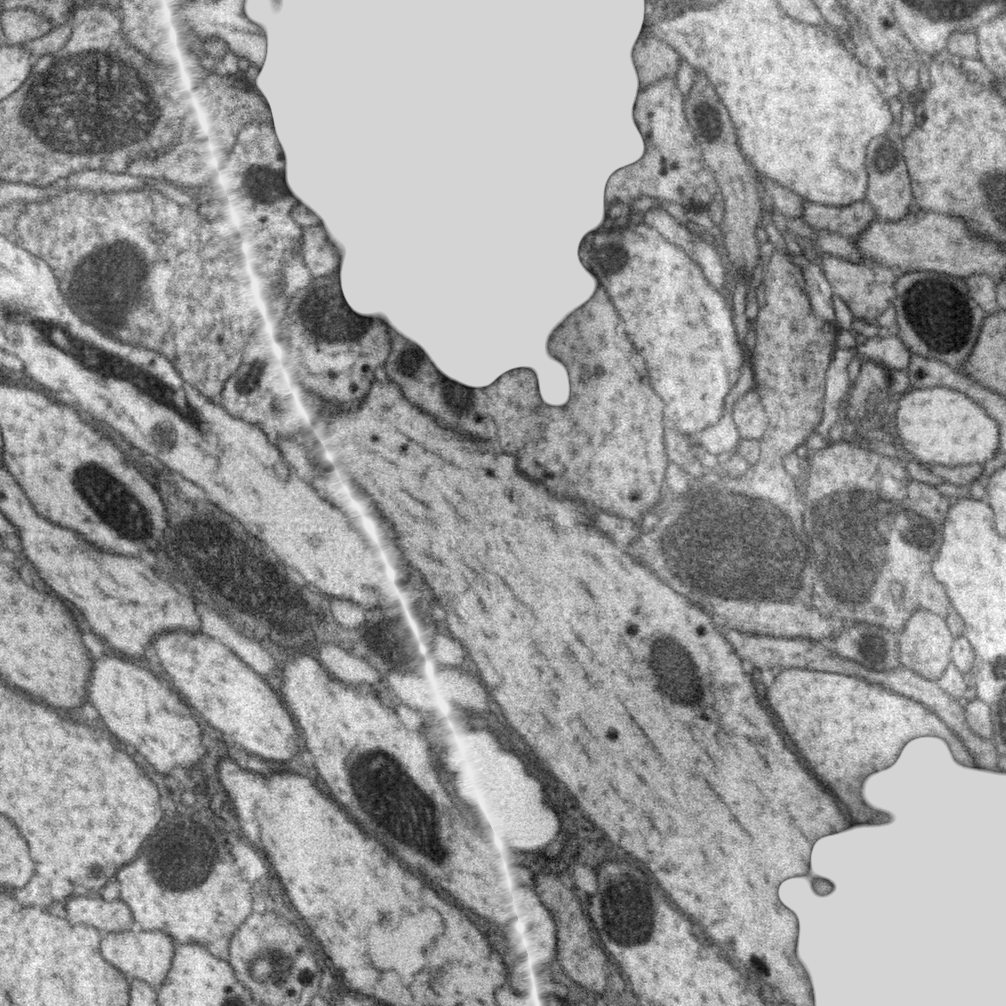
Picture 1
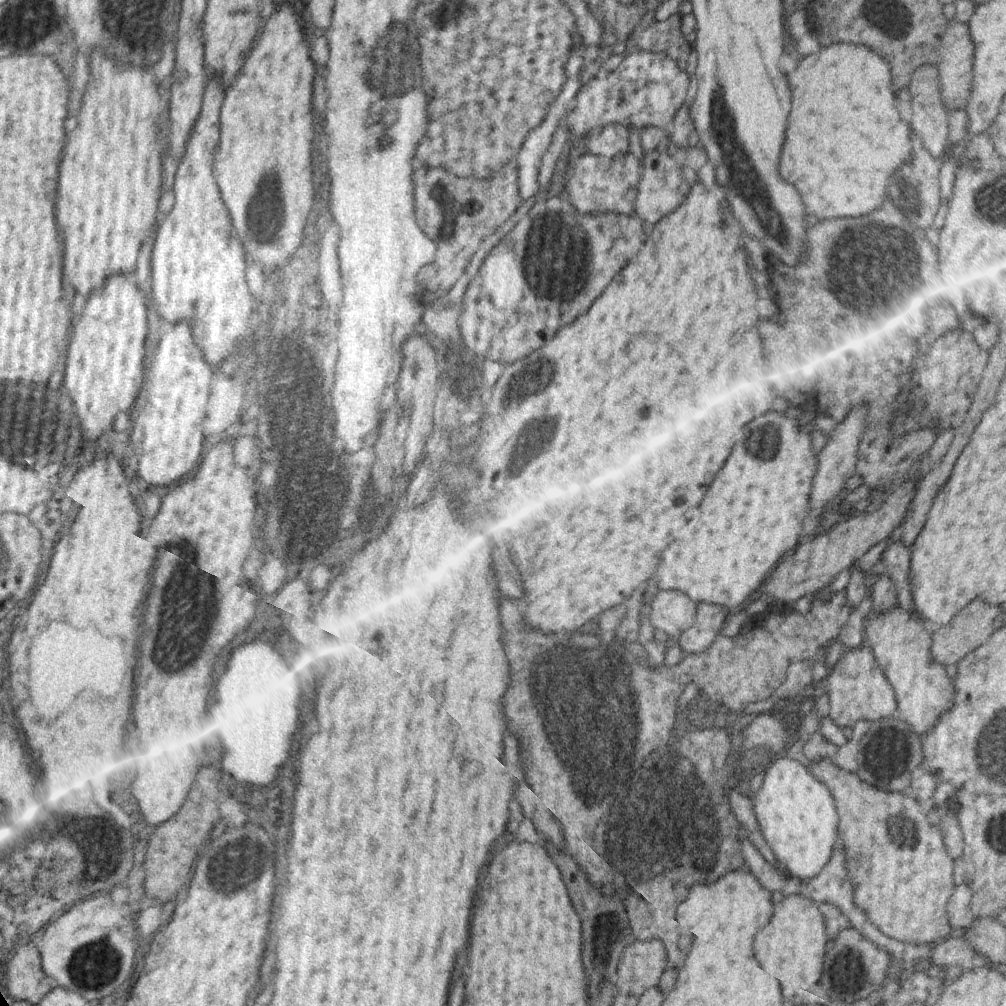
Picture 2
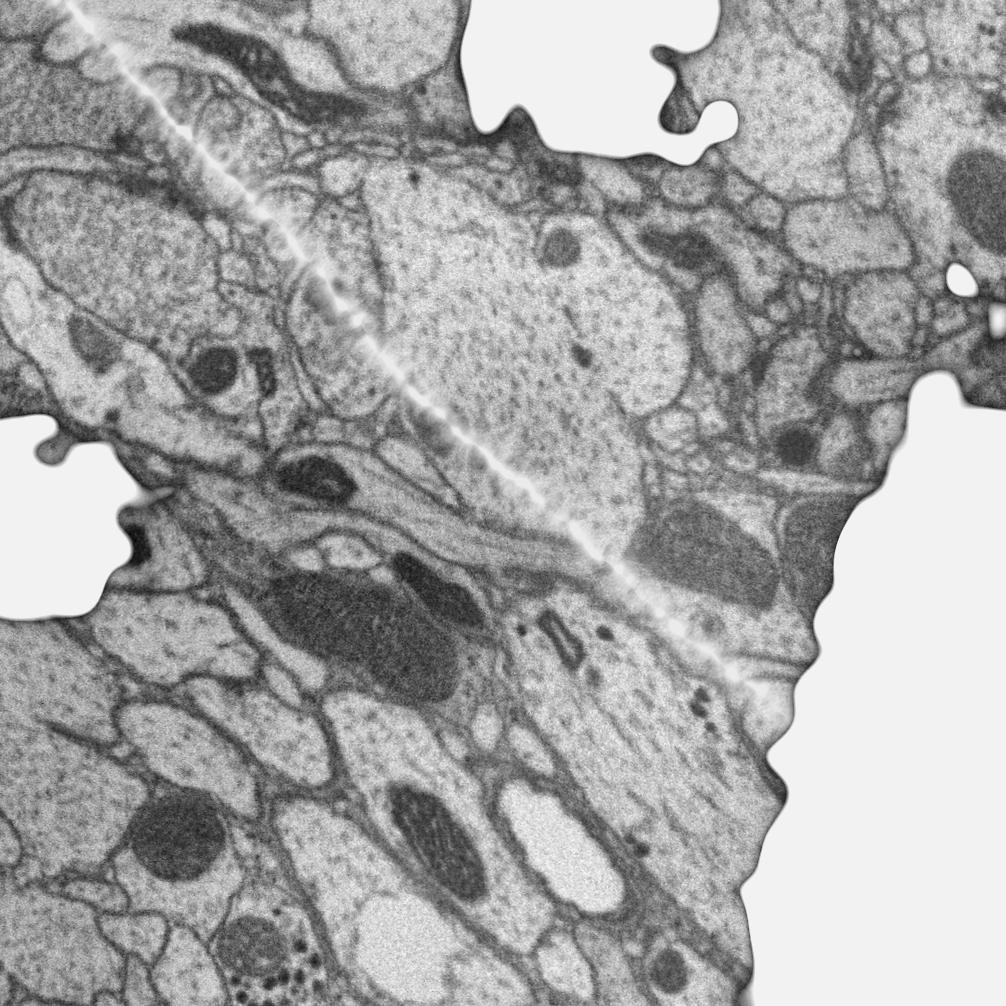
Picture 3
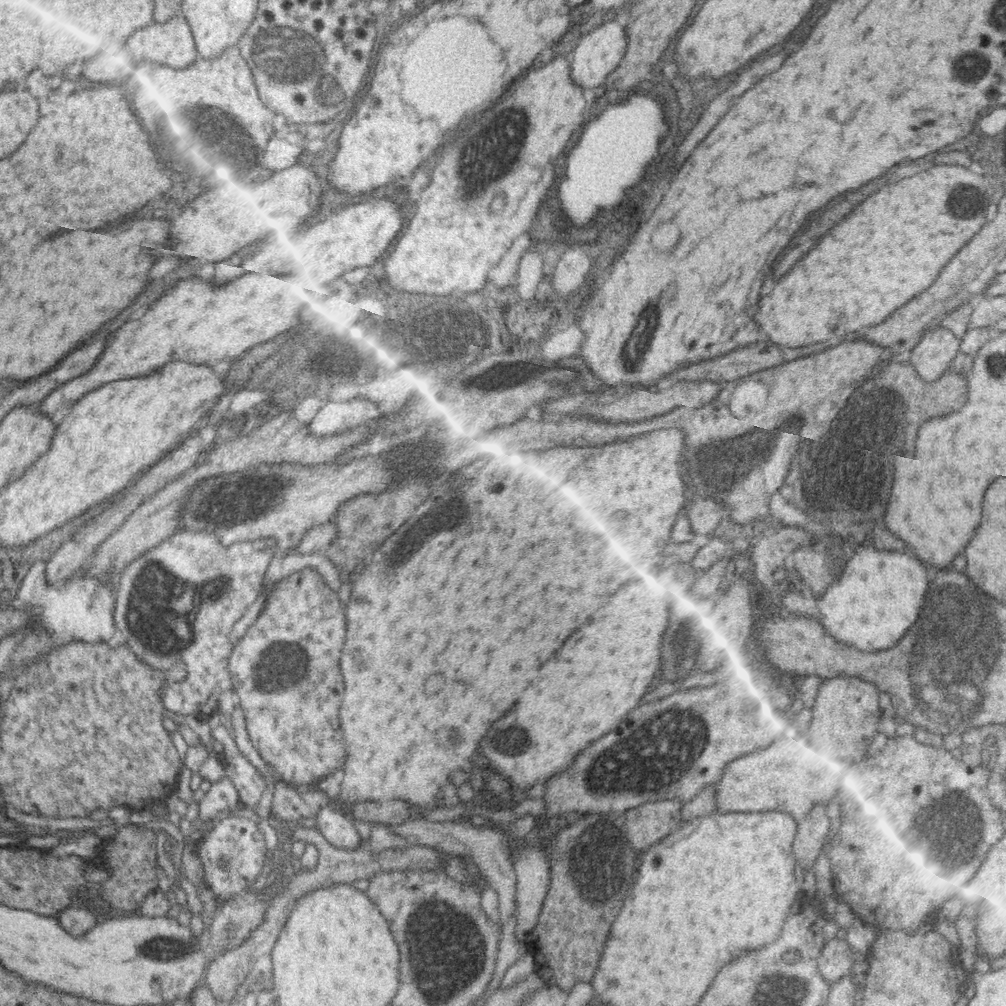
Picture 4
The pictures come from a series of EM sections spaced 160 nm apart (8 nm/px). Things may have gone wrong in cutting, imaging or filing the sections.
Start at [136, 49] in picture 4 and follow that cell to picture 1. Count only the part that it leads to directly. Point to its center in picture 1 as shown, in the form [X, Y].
[146, 955]

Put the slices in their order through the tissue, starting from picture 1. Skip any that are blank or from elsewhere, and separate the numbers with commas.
1, 2, 3, 4

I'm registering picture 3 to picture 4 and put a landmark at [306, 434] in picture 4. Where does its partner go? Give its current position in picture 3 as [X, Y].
[317, 534]

